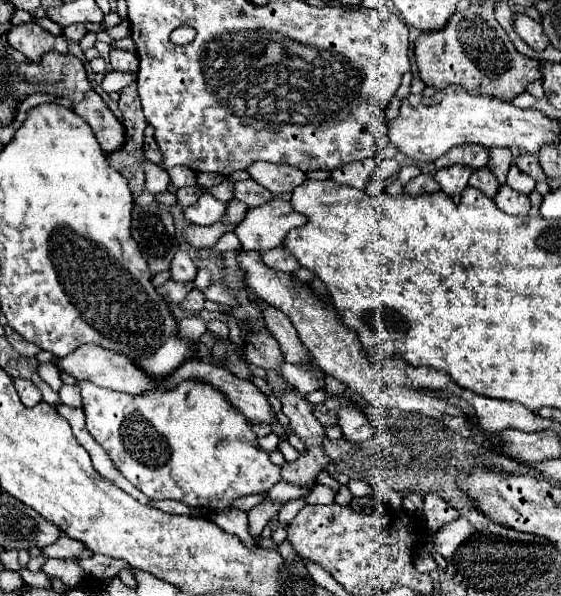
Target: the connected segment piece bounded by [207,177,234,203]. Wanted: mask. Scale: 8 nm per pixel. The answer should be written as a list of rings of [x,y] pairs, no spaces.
[[[227,177],[224,178],[221,184],[208,188],[207,190],[209,194],[225,203],[234,198],[234,183]]]

